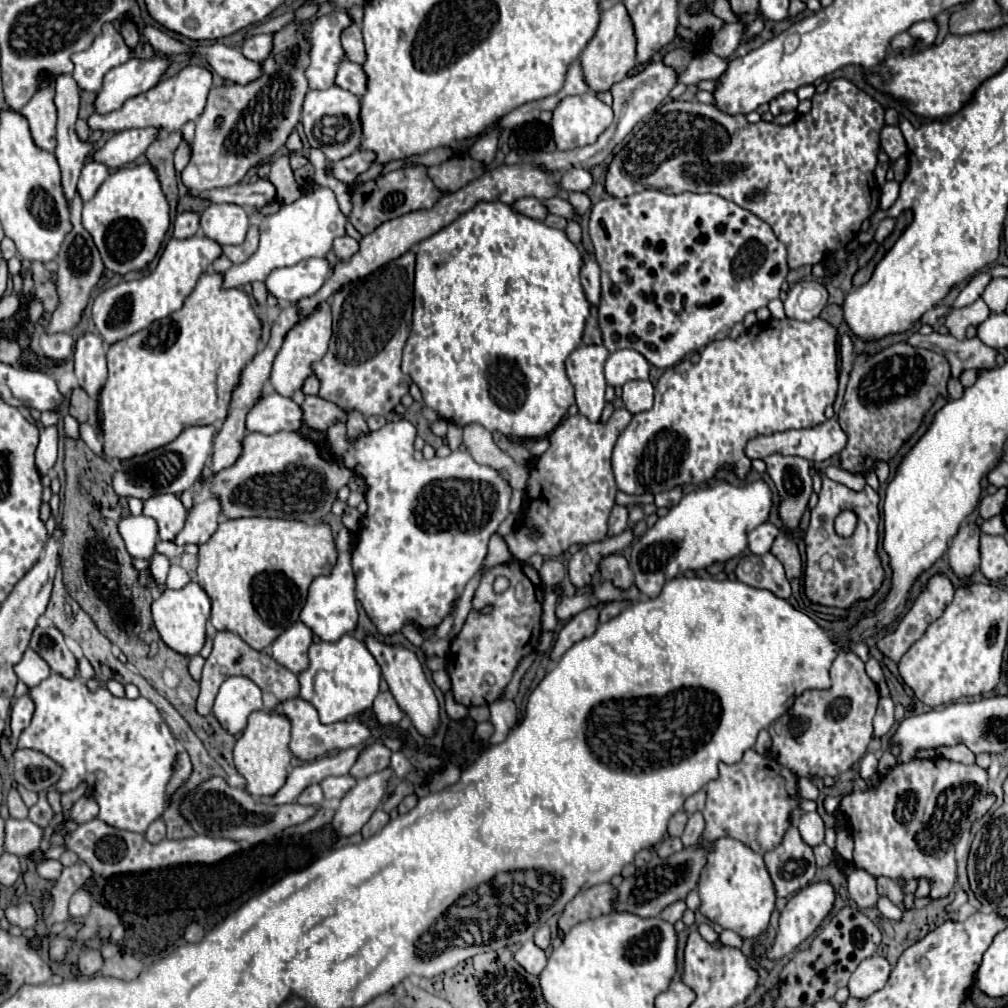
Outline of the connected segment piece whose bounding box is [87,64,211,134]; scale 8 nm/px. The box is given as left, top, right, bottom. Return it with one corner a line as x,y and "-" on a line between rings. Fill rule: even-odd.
191,64
191,66
183,68
179,74
161,80
151,90
129,98
119,110
113,110
109,114
93,112
87,118
87,126
91,132
95,132
95,130
121,132
121,130
129,130
129,128
149,128
149,126
157,126
157,128
165,130
165,134
177,132
183,128
183,124
195,120
203,112
209,90
211,90
211,72
203,66

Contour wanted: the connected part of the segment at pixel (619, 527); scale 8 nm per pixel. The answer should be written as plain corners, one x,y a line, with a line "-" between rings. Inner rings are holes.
615,506
611,510
611,516
609,516
609,534
607,536
617,536
627,526
629,526
629,522
627,522
627,508
625,506

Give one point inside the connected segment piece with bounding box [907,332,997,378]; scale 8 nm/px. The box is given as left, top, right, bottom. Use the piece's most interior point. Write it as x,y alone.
971,353

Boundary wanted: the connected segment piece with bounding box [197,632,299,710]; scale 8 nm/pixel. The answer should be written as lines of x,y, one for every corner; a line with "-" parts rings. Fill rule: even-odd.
217,632
215,640
213,640
213,650
211,650
211,654
209,654
209,658
205,660
205,666
203,666
201,694
197,698
197,702
199,702
197,710
211,710
213,708
211,704
217,696
217,690
219,690
221,682
229,676
247,676
247,678
251,678
263,692
271,692
279,702
297,698
297,694
299,694
299,682
297,682
297,676
293,672
289,672
285,666
277,664
269,654
253,650
237,634

